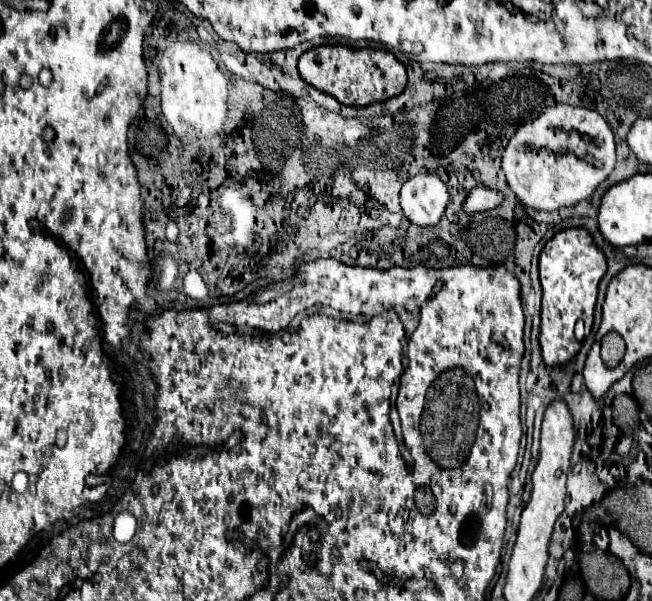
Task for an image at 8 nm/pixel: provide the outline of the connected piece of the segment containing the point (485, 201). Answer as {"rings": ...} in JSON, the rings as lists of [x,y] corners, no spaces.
{"rings":[[[479,185],[473,189],[473,193],[469,193],[465,201],[465,211],[475,213],[475,211],[485,211],[485,209],[495,209],[497,205],[501,205],[501,201],[503,201],[503,193],[499,189]]]}

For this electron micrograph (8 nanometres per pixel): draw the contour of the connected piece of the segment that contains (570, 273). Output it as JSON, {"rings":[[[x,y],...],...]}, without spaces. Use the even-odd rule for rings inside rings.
{"rings":[[[583,227],[563,229],[553,235],[541,255],[539,273],[543,285],[543,311],[541,311],[541,353],[545,365],[563,365],[571,361],[581,343],[573,335],[573,327],[579,319],[585,321],[585,329],[591,331],[593,307],[597,299],[597,285],[607,271],[607,259],[595,245],[589,231]]]}

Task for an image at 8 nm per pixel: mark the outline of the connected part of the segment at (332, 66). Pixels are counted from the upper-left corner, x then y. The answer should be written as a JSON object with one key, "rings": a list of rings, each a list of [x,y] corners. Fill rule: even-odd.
{"rings":[[[323,45],[305,51],[299,59],[299,73],[315,89],[335,97],[339,103],[353,107],[387,101],[399,95],[407,85],[405,67],[395,59],[393,53],[375,49],[351,49],[345,45]]]}

